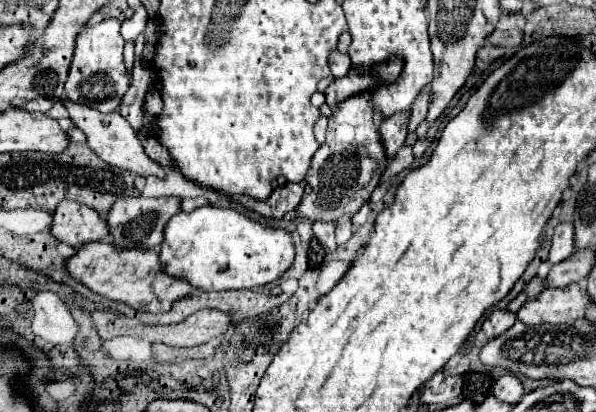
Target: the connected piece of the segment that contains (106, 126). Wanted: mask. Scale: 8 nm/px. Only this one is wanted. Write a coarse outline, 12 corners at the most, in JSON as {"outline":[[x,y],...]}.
{"outline":[[65,103],[87,145],[109,165],[163,177],[119,113]]}

